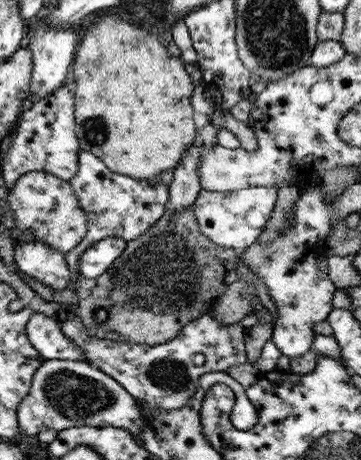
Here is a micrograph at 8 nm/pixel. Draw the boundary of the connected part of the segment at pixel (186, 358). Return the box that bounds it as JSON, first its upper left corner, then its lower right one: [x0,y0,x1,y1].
[59,312,248,414]

